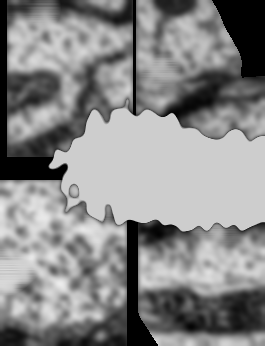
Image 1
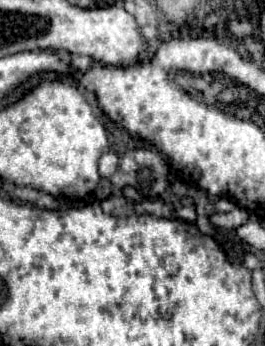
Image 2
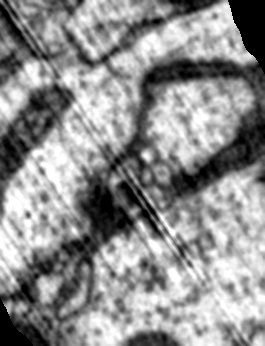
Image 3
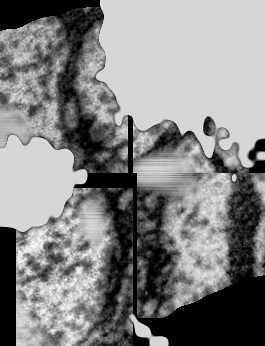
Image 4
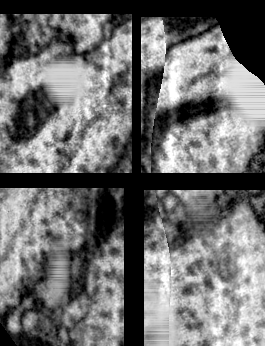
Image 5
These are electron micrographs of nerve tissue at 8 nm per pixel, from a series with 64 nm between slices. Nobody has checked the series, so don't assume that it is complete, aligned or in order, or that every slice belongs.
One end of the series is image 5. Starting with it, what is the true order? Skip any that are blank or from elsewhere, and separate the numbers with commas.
5, 3, 1, 2, 4

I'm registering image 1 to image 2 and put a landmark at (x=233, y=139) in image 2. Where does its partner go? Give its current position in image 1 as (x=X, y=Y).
(x=219, y=278)

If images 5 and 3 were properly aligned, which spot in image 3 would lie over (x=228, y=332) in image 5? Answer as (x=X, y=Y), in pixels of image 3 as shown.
(x=200, y=304)

